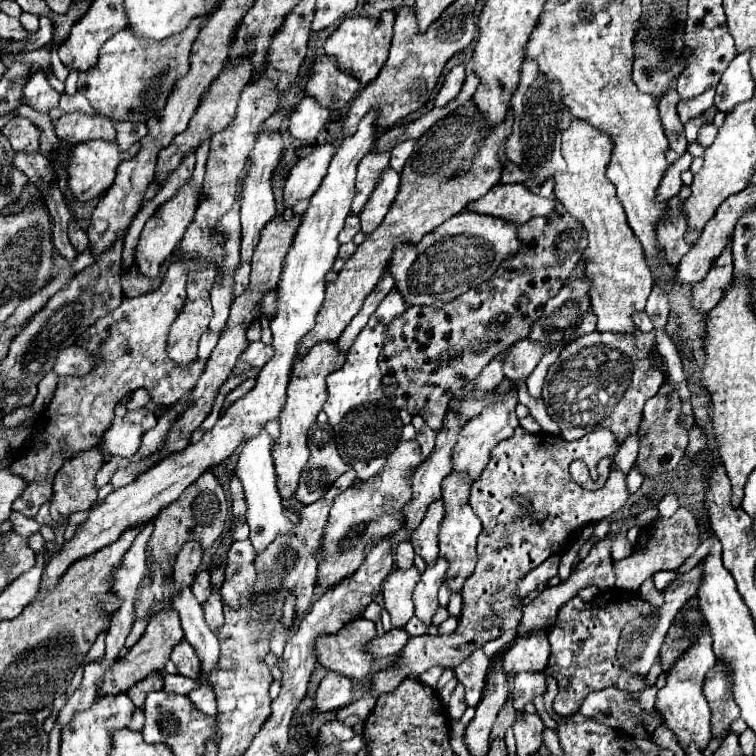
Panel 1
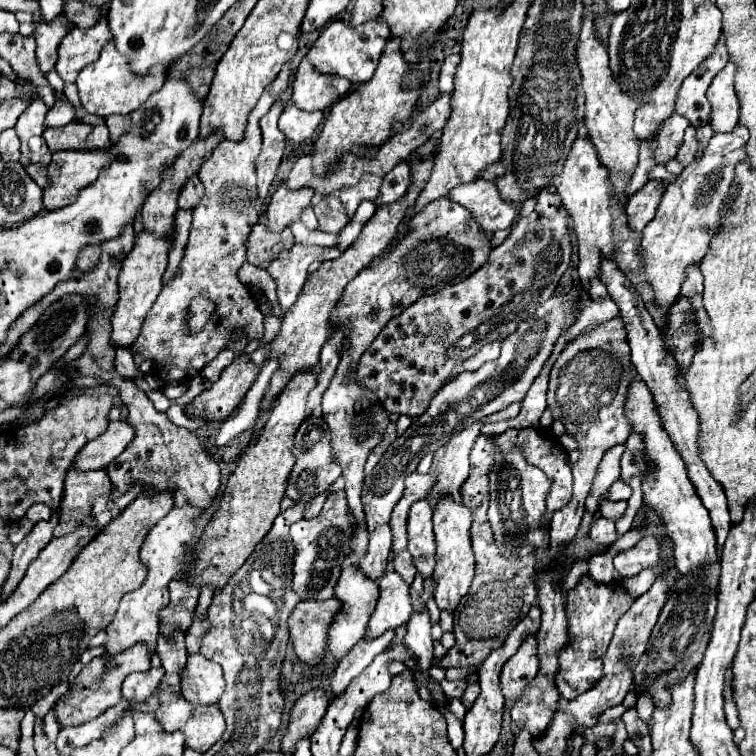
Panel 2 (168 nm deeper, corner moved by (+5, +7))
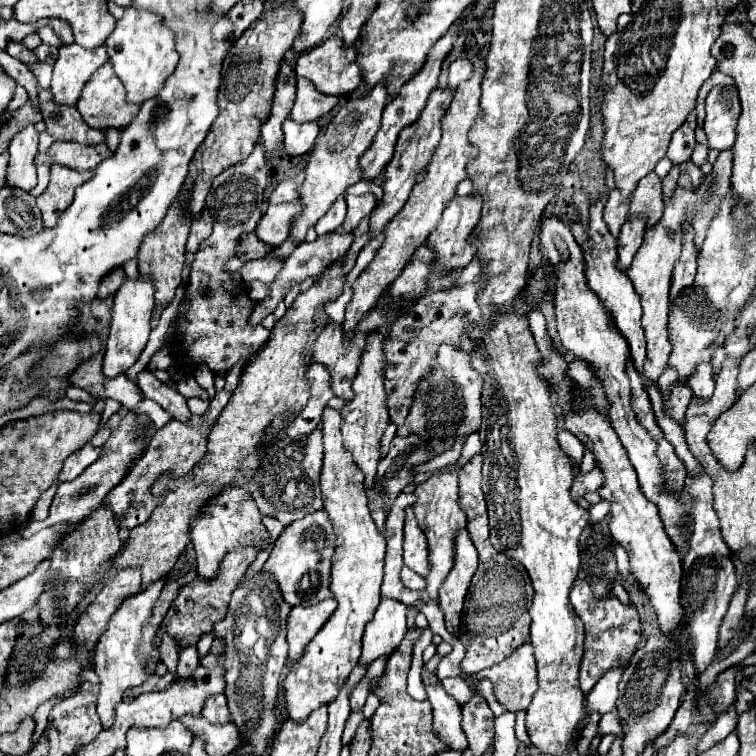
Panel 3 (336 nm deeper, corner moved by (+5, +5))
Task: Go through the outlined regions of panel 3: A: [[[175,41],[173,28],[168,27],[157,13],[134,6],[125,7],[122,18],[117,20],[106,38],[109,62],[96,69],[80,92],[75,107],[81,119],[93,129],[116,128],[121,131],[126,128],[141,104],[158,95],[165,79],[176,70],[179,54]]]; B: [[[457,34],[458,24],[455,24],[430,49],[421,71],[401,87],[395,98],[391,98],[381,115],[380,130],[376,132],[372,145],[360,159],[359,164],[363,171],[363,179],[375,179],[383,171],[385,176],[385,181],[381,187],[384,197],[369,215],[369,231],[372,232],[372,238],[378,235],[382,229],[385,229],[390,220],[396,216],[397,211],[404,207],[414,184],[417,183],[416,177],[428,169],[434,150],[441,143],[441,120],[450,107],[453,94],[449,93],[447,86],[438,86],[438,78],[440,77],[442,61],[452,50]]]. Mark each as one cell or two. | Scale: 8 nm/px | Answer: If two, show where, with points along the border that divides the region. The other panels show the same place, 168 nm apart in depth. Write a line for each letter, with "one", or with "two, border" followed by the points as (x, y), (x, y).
A: two, border (109, 61), (125, 89), (126, 98), (129, 101), (140, 104)
B: two, border (437, 85), (429, 93), (429, 97), (419, 117), (398, 134), (391, 159), (384, 170)

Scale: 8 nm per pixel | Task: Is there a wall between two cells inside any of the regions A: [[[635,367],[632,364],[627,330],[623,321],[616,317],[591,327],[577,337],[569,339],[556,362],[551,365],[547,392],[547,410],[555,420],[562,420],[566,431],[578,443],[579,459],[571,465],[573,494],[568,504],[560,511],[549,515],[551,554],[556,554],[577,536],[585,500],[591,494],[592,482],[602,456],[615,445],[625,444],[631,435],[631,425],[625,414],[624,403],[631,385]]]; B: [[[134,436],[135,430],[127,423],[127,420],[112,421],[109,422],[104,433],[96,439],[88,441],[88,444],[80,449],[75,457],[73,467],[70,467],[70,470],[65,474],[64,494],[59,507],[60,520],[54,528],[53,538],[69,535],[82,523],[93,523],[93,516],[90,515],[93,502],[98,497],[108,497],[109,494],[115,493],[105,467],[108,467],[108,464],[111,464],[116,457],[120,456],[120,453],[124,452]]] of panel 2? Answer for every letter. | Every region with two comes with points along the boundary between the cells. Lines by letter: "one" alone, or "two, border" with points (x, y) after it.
A: one
B: two, border (72, 467), (80, 471), (105, 468)

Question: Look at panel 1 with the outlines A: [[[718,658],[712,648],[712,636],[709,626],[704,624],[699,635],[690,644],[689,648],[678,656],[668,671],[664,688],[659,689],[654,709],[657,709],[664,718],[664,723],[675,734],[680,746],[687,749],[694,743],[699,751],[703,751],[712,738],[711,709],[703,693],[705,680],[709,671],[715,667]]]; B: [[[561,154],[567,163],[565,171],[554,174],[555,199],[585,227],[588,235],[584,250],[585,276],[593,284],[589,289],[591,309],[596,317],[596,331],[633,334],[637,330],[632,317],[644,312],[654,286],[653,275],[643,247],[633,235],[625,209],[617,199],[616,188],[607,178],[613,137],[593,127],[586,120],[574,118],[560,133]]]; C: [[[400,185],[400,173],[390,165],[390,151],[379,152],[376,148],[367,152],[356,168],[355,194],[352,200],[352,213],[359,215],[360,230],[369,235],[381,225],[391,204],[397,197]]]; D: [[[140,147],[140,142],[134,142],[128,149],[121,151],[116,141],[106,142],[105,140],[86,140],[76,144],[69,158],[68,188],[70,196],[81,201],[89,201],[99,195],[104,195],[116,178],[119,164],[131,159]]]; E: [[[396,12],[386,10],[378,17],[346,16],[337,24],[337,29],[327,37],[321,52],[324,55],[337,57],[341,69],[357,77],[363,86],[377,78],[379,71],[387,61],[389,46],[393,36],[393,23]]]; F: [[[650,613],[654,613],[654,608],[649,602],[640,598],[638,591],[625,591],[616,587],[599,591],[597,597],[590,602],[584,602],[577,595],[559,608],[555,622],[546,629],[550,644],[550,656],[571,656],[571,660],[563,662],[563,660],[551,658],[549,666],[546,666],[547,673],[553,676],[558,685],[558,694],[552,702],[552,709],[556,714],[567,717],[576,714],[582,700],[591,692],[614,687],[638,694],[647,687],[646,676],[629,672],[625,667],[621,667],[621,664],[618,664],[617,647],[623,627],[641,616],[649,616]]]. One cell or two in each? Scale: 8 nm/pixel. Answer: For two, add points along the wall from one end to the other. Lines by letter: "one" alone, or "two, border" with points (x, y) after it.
A: one
B: one
C: two, border (390, 165), (381, 173), (379, 181), (372, 190), (368, 200), (357, 214)
D: one
E: one
F: one

